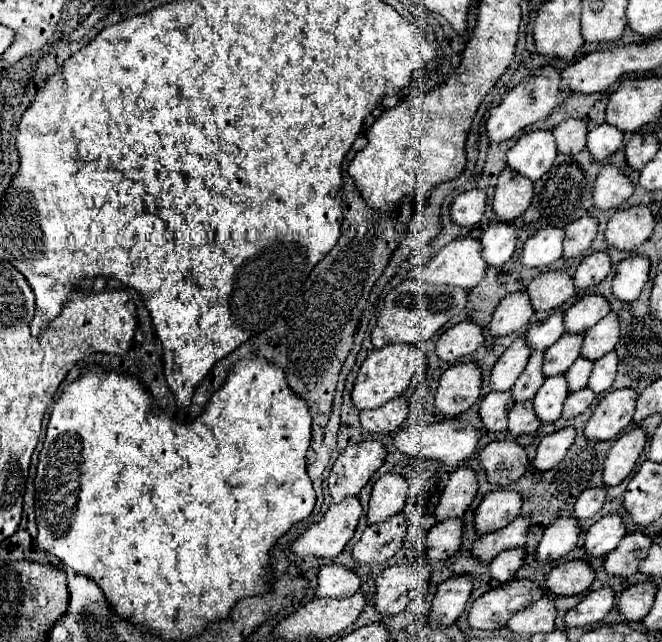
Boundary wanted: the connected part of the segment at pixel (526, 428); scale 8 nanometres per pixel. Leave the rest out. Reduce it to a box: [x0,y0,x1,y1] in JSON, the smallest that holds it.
[508,402,540,438]

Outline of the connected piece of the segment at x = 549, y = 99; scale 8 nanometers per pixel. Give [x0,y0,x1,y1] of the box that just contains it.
[486,66,566,142]

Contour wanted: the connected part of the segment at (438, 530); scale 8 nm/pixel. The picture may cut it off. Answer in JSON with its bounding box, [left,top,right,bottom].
[424,520,462,564]

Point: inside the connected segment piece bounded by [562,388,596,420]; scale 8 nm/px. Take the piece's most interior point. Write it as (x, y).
(577, 402)

